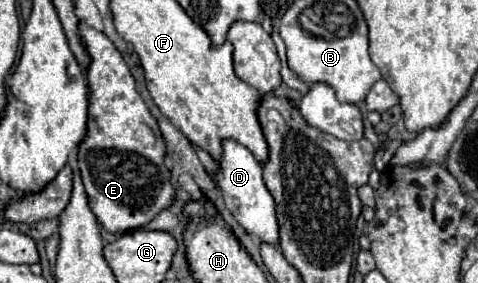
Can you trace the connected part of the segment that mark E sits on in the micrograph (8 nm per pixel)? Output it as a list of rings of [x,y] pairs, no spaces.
[[[79,23],[79,33],[91,57],[91,65],[87,69],[87,81],[91,89],[89,121],[87,135],[79,145],[79,169],[89,197],[89,207],[95,213],[97,221],[105,231],[121,235],[133,229],[147,227],[161,211],[165,211],[173,203],[175,187],[171,183],[171,171],[165,167],[167,145],[155,117],[149,113],[145,101],[137,93],[135,79],[115,45],[103,33],[87,27],[85,23]]]

